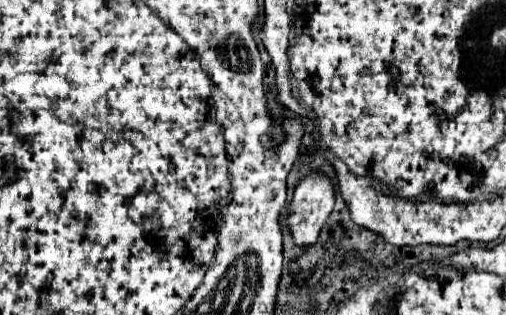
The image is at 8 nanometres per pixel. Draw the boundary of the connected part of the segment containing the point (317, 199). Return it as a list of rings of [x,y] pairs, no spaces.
[[[319,173],[307,175],[295,189],[289,203],[287,227],[295,245],[311,247],[319,239],[319,231],[335,205],[335,189],[331,181]]]

